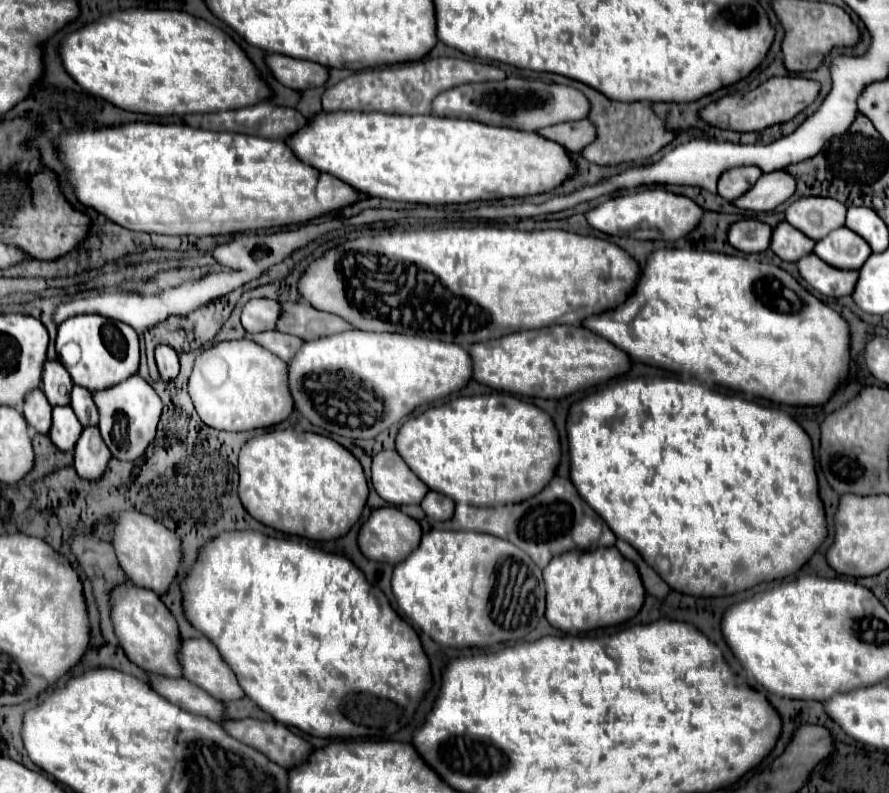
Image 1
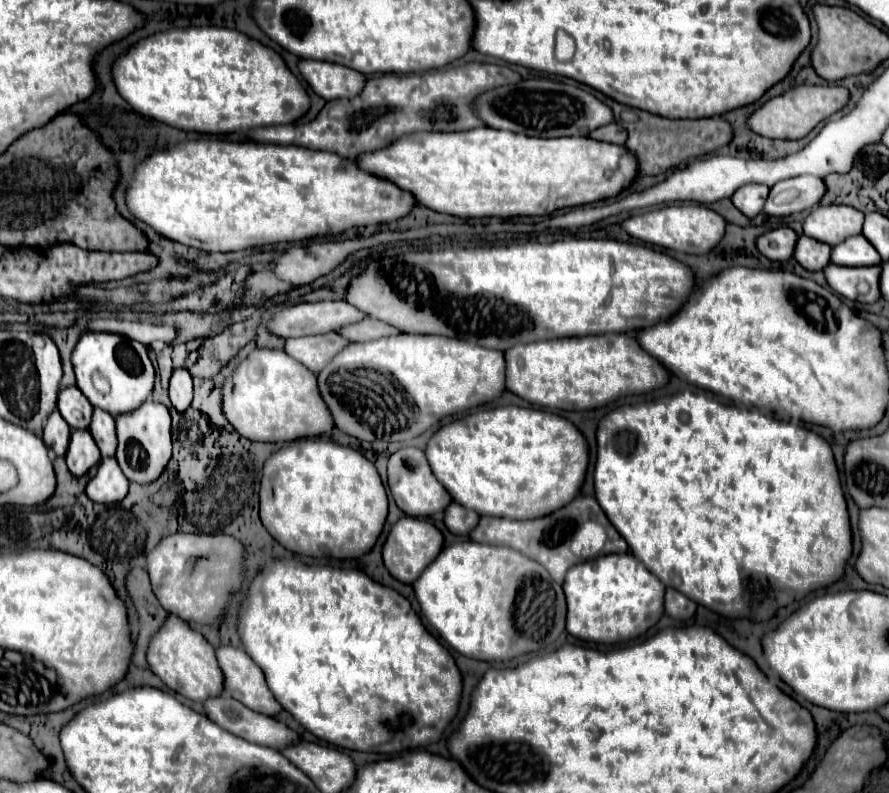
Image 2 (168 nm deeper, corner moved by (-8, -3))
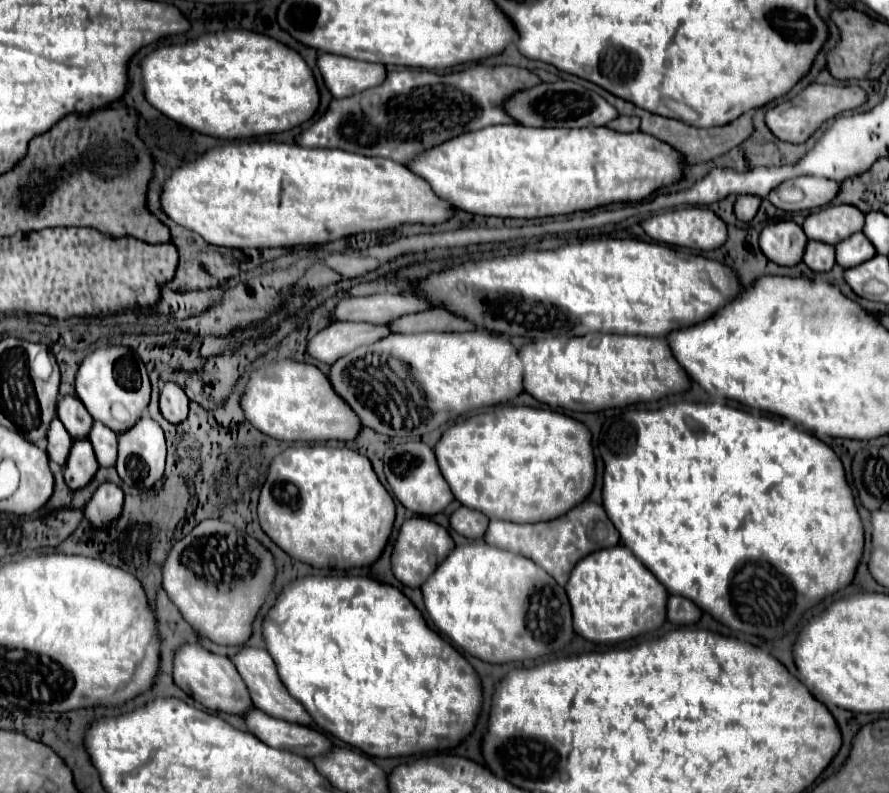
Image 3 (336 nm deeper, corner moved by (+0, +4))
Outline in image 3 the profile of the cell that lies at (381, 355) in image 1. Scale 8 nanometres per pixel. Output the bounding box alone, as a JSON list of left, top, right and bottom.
[329,331,523,437]

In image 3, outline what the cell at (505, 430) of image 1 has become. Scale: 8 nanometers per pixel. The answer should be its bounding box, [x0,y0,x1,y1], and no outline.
[433,405,595,523]

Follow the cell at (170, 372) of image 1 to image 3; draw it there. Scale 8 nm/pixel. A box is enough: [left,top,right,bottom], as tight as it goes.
[159,381,189,423]

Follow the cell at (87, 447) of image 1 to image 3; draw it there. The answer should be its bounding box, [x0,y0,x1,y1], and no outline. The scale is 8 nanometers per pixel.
[85,483,123,525]

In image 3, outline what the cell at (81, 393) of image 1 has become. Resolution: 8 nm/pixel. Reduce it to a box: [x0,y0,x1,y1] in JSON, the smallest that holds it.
[89,421,117,467]

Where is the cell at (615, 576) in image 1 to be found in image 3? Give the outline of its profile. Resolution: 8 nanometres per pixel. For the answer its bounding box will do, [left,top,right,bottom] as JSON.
[565,545,667,643]

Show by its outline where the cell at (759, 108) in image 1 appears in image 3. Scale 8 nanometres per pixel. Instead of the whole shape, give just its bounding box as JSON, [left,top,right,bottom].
[765,83,867,143]

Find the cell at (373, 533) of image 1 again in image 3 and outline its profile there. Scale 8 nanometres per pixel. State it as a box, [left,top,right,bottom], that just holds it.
[391,517,455,587]

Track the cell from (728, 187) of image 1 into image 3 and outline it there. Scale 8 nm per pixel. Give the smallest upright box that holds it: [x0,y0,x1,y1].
[735,195,761,221]

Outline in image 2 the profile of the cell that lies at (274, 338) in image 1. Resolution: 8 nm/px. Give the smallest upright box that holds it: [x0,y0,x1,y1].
[285,332,351,374]

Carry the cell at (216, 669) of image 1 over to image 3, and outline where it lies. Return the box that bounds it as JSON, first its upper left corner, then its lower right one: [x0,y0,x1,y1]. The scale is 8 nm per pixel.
[231,647,311,725]

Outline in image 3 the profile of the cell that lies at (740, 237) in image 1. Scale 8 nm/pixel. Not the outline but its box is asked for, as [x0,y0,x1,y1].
[759,221,807,265]

